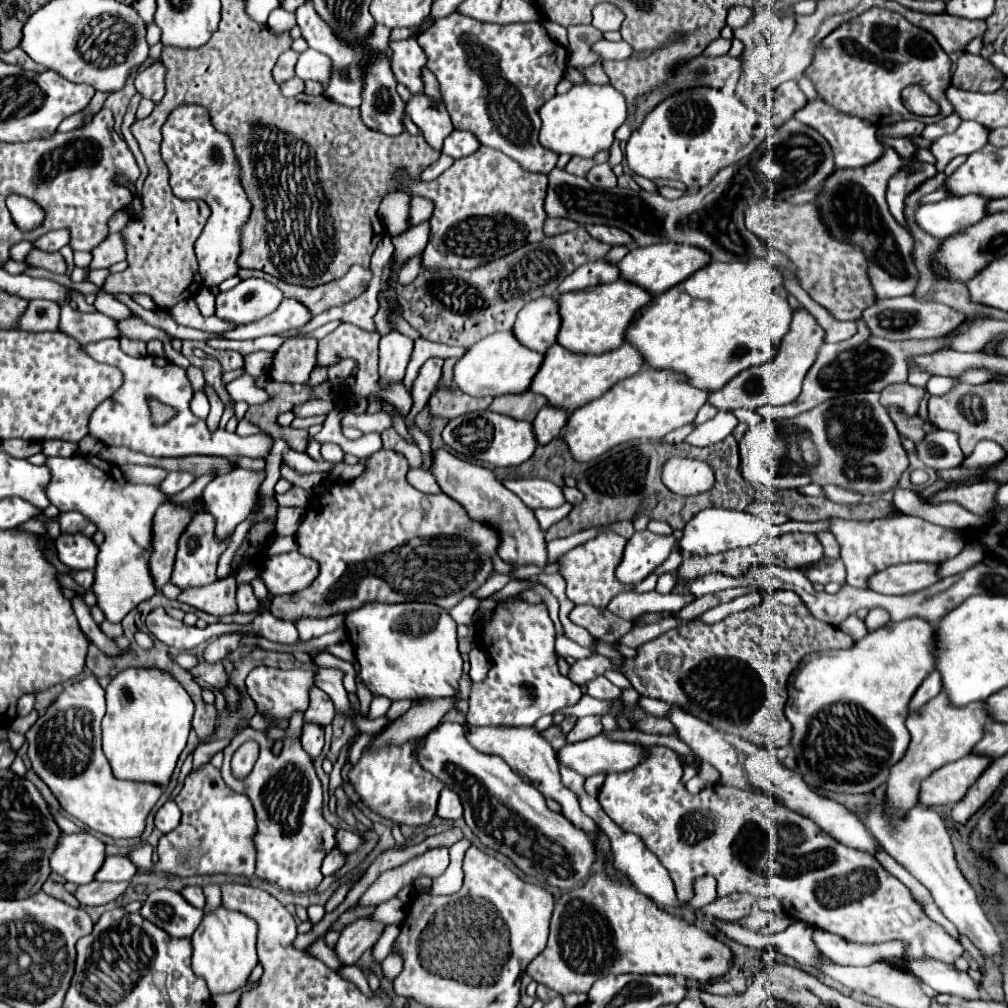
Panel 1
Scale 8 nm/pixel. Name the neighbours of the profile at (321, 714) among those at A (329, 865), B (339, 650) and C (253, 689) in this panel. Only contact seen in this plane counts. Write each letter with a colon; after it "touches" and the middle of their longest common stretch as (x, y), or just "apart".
A: apart
B: apart
C: touches (309, 698)

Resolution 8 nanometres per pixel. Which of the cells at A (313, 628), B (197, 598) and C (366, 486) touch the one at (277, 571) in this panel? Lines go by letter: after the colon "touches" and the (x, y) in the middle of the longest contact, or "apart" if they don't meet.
A: apart
B: touches (235, 580)
C: touches (312, 582)

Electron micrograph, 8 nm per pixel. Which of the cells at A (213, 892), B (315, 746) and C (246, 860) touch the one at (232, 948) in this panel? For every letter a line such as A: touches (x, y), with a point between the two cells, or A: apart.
A: touches (213, 910)
B: apart
C: apart

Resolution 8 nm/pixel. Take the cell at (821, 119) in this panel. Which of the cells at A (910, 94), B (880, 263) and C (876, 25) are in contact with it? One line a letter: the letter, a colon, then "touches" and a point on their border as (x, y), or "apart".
A: apart
B: touches (864, 166)
C: touches (846, 112)

